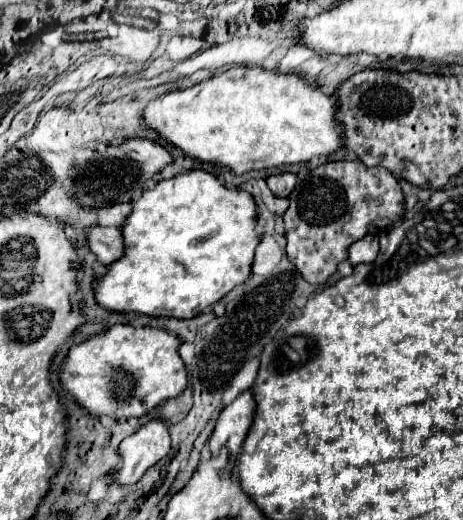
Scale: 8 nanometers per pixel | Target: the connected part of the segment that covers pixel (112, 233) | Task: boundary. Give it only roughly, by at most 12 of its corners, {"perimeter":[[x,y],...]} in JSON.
{"perimeter":[[86,227],[86,245],[102,265],[122,257],[118,227]]}

